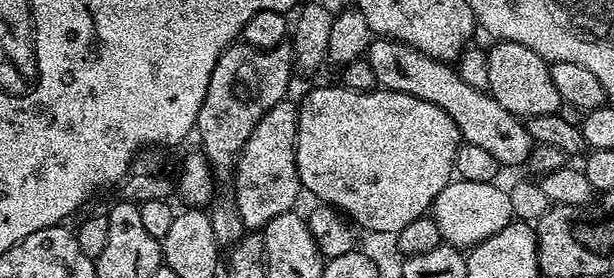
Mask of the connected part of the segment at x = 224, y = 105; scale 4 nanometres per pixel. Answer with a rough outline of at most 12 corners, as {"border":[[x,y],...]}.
{"border":[[234,42],[215,62],[195,129],[214,169],[289,93],[292,47]]}

